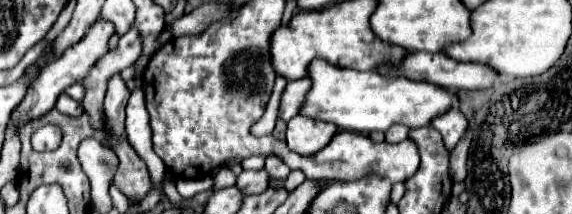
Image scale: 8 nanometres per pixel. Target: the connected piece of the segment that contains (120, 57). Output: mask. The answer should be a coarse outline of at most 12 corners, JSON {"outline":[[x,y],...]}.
{"outline":[[132,27],[82,79],[82,105],[94,131],[104,129],[108,81],[142,53]]}

